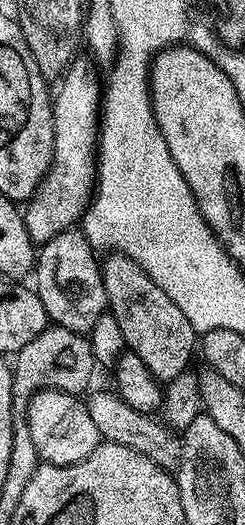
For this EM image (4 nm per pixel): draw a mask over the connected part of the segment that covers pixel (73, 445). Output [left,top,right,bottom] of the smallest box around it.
[27,391,101,465]

